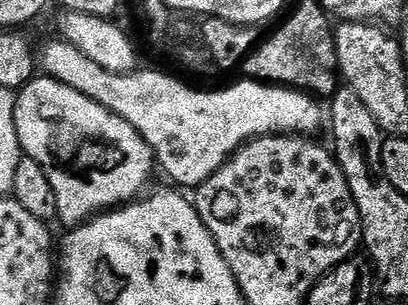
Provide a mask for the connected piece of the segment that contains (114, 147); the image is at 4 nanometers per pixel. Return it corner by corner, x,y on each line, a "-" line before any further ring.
34,77
26,86
19,88
16,95
16,132
21,152
46,169
46,177
50,177
50,185
58,201
59,222
67,225
87,223
105,211
122,207
143,196
146,191
144,186
152,179
152,170
155,172
158,167
152,146
130,121
78,93
78,89
62,85
62,81
57,79

